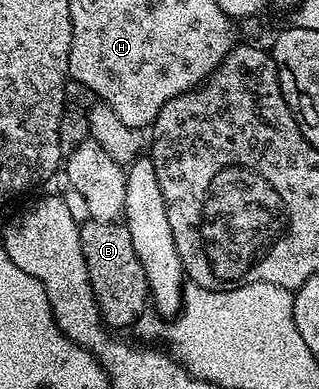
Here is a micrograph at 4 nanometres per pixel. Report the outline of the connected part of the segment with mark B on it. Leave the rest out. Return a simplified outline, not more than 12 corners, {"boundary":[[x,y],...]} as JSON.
{"boundary":[[125,222],[78,229],[102,322],[133,328],[150,286]]}

